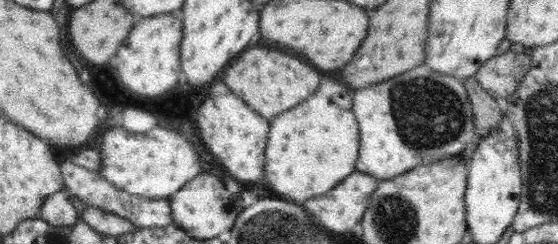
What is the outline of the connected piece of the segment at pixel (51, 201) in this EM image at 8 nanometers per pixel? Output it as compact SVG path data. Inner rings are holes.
M59 190L48 195L39 210L38 217L55 227L75 225L79 212L71 204L68 194Z

